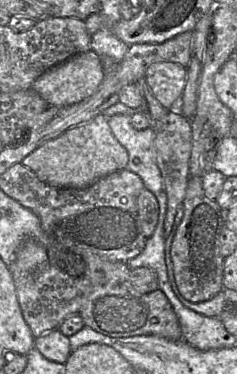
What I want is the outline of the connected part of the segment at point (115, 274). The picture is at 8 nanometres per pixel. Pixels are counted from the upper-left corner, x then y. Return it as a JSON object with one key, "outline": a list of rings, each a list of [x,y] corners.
{"outline":[[[105,261],[102,264],[102,270],[104,276],[101,284],[94,287],[92,292],[85,299],[85,303],[79,312],[86,326],[113,338],[155,335],[173,341],[183,339],[178,317],[169,299],[161,289],[150,293],[141,293],[138,291],[131,281],[132,269],[127,262]]]}

